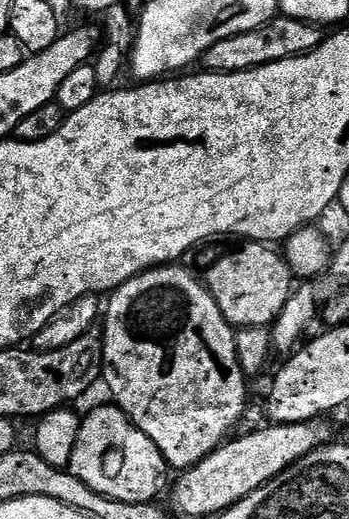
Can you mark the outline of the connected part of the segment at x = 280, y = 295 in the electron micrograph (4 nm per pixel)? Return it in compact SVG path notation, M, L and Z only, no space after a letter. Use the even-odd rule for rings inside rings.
M255 241L243 245L245 247L214 260L202 274L202 282L214 297L218 309L222 309L222 317L226 317L233 328L271 328L292 295L293 273L288 268L287 258L281 252L279 255L275 246Z

